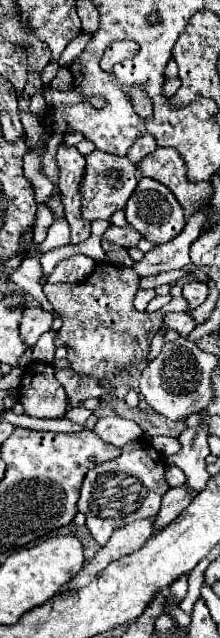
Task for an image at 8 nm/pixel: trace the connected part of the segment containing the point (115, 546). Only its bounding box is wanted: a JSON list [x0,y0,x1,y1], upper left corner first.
[62,520,154,592]

